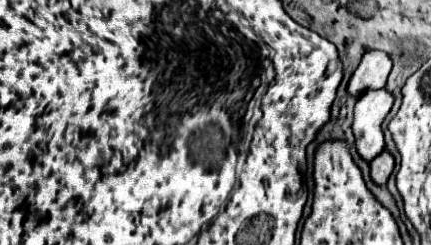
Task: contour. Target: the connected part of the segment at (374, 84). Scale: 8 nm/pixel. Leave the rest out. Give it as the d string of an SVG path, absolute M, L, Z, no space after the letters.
M365 51L361 63L353 71L349 79L347 91L355 97L363 95L369 89L385 87L387 75L391 71L391 57L383 51Z

